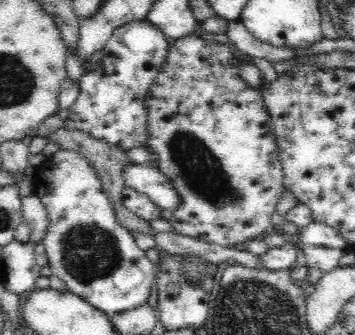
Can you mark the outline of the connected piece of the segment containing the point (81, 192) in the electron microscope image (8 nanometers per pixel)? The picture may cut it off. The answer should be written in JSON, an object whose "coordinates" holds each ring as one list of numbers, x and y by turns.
{"coordinates":[[61,148,47,157,46,162,35,171,34,194,46,205,51,222,46,236,43,236,46,254,50,260,49,267,53,274,64,281,65,290,79,295,107,315,118,314,146,303,156,278,154,263,136,245,130,230,118,224,115,209,103,190,99,176,82,152]]}

